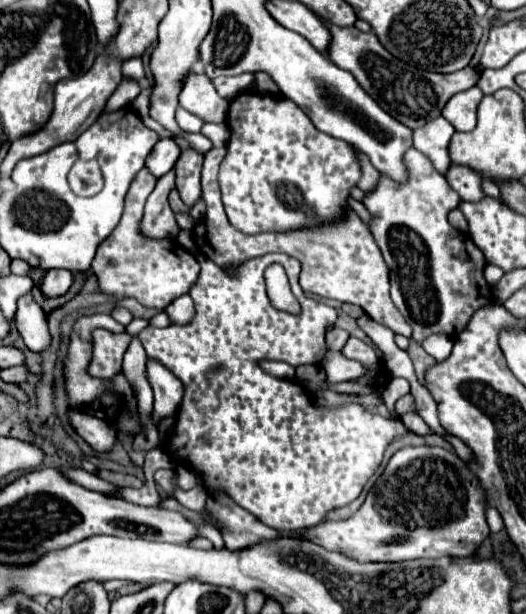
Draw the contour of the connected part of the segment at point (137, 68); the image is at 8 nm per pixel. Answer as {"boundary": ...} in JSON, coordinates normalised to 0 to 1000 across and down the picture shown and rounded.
{"boundary":[[[249,93],[234,103],[234,122],[245,125],[245,129],[260,129],[260,132],[272,132],[276,129],[276,119],[272,119],[272,103],[268,103],[268,93]]]}

